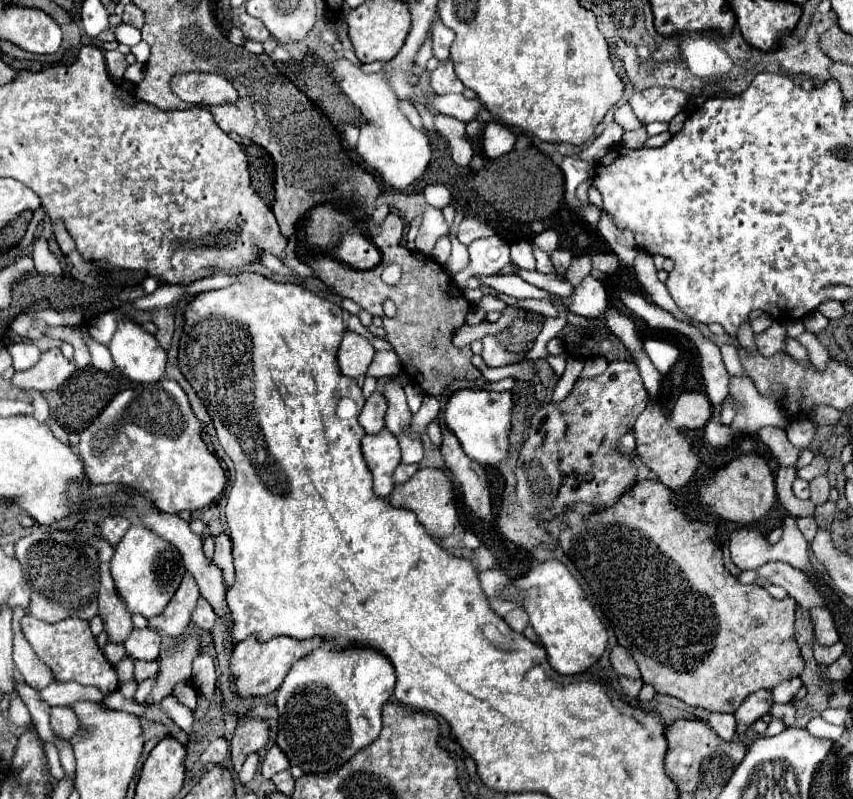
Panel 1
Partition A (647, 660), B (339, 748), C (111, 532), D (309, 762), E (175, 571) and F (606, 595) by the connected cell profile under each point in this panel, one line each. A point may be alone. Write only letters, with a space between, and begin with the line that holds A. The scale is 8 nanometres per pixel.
A F
B D
C
E

